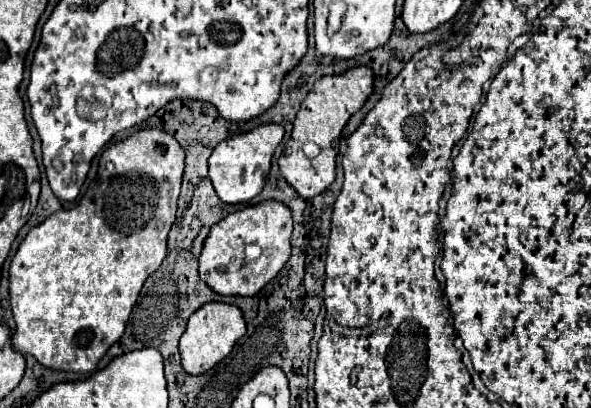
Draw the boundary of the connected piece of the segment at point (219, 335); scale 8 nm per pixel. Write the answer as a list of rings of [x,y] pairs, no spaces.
[[[205,303],[189,317],[187,329],[179,339],[183,369],[193,375],[201,375],[201,373],[213,369],[219,361],[223,361],[231,353],[233,345],[243,335],[245,335],[245,319],[243,319],[243,311],[237,305]]]

